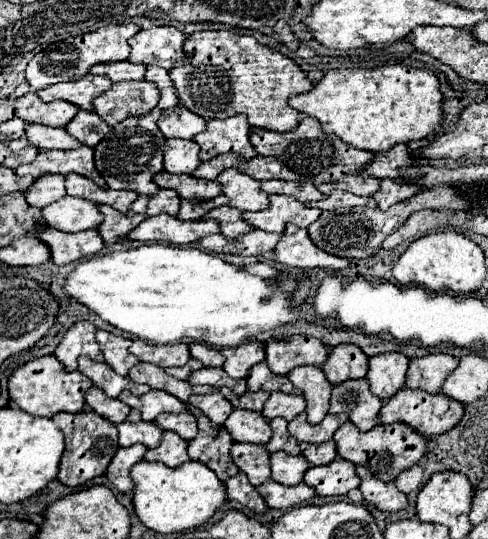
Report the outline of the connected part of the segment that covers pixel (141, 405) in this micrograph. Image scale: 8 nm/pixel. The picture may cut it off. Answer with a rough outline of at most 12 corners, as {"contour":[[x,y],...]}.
{"contour":[[164,390],[118,398],[140,410],[142,420],[154,422],[162,412],[184,412],[186,404]]}

